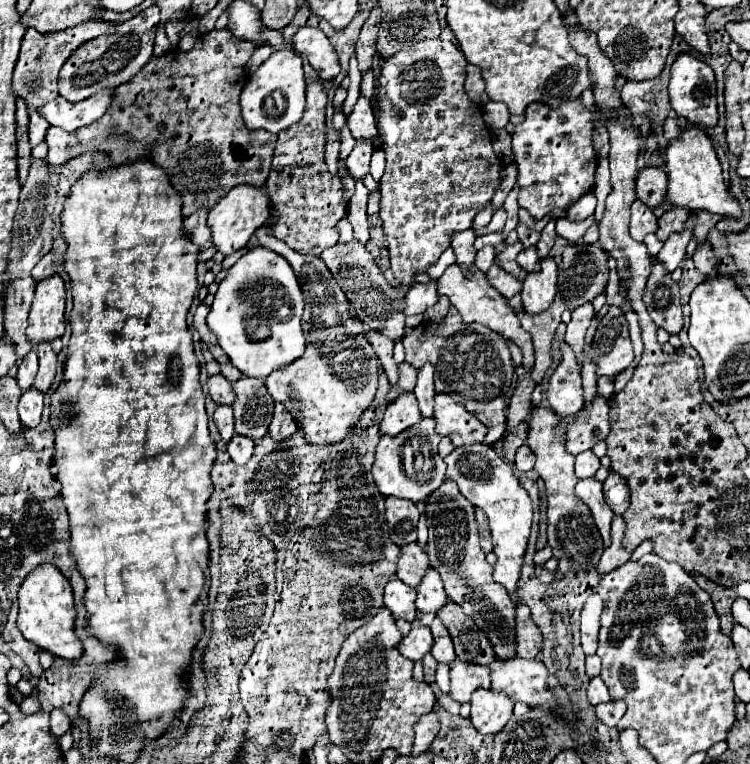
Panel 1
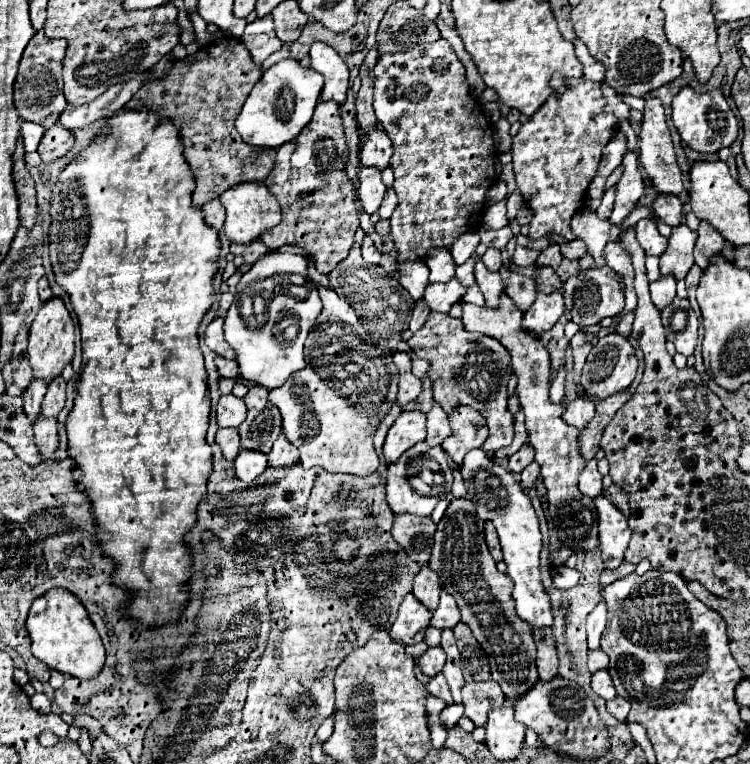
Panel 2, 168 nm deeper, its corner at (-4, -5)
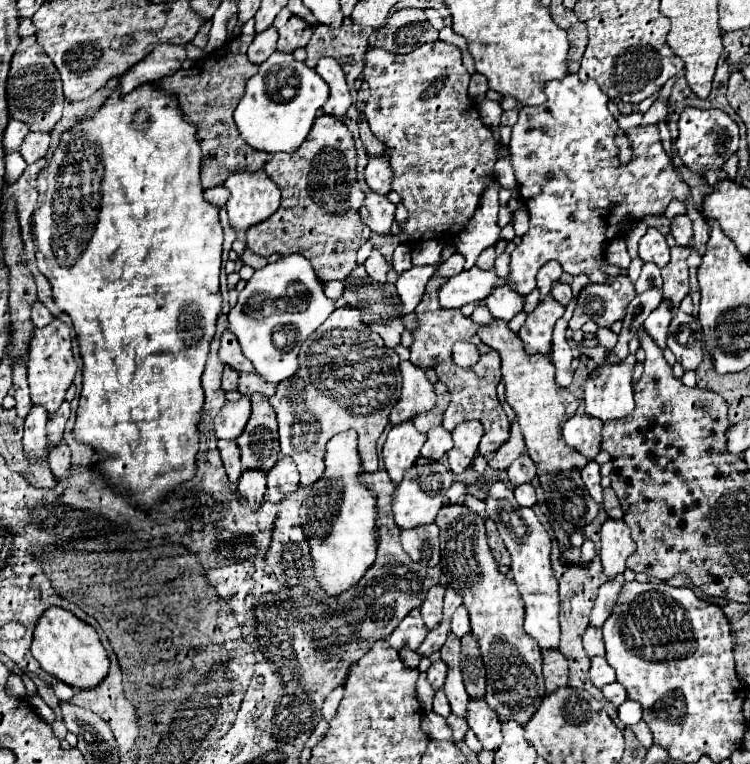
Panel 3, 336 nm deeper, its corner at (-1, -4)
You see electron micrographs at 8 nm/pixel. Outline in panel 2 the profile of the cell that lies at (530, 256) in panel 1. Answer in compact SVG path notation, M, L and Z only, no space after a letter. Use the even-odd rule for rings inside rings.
M538 268L538 278L536 278L538 292L550 294L550 292L562 292L564 282L558 278L558 274L552 268Z

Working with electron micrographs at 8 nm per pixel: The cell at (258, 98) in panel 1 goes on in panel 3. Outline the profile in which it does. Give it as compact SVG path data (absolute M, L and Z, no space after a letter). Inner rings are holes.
M275 51L265 63L261 63L259 73L253 75L247 83L245 95L235 109L235 123L241 137L257 151L293 153L307 137L319 109L327 101L329 87L327 83L309 69L305 63L295 61L289 53ZM293 77L293 81L289 81ZM287 89L291 91L287 95ZM317 91L317 95L315 95Z

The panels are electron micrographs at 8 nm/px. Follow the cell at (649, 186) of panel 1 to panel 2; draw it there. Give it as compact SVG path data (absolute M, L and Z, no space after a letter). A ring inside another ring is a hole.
M660 194L656 200L654 200L654 212L656 216L666 222L668 226L678 226L682 224L682 202L680 198L676 196L670 196L670 194Z

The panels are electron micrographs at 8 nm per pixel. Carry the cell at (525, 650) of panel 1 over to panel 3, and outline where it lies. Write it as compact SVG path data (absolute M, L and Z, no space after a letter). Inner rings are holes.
M541 651L543 653L543 677L547 693L567 685L569 671L567 671L567 659L561 655L561 651Z

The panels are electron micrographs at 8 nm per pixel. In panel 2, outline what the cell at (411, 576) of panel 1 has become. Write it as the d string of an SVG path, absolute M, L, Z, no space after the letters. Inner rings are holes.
M422 566L418 576L414 578L414 590L412 592L430 612L434 612L438 608L440 592L442 592L442 586L438 582L436 572L430 570L428 566Z

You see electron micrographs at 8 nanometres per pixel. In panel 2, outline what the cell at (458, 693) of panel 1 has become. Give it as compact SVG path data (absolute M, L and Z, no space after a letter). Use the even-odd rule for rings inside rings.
M484 682L484 684L466 684L462 688L462 704L464 704L464 714L476 724L476 726L486 726L488 712L494 708L502 708L504 696L498 684Z

